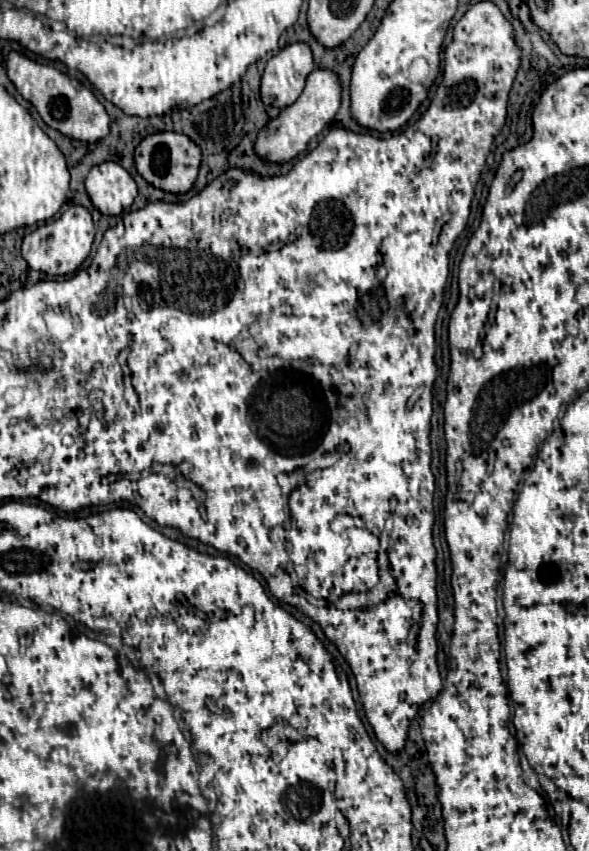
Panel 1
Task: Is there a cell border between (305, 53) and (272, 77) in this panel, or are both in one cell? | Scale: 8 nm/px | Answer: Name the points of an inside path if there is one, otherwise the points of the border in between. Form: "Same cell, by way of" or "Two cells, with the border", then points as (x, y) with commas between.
Same cell, by way of (287, 58), (283, 81), (278, 90)

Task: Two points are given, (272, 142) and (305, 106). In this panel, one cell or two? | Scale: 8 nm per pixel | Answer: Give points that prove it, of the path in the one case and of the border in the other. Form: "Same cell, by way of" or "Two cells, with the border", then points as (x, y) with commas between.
Same cell, by way of (287, 123)

